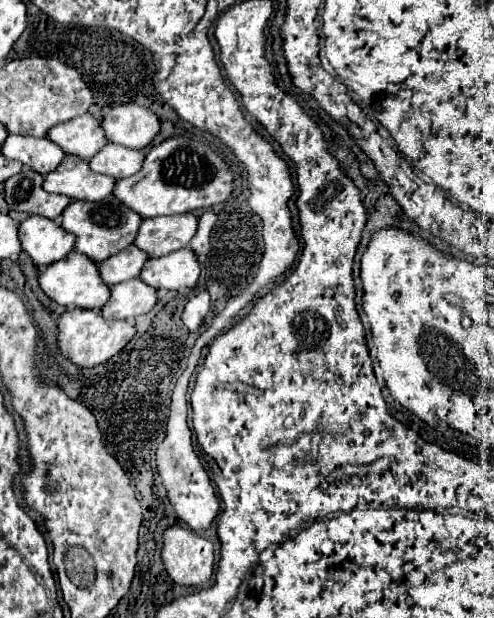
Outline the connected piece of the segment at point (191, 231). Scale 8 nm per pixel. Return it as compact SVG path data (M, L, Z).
M193 214L157 216L143 220L133 246L147 252L149 258L161 258L181 250L197 232L197 218Z

